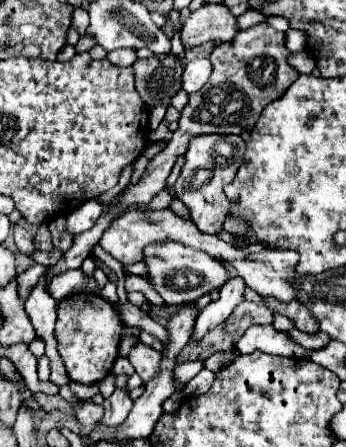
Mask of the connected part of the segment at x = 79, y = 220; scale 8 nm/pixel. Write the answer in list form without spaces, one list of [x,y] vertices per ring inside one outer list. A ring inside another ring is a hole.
[[[86,200],[82,206],[78,206],[76,210],[72,210],[66,216],[66,228],[64,232],[70,236],[78,236],[86,230],[90,230],[94,226],[94,222],[98,220],[98,216],[102,214],[102,204],[98,204],[96,200]]]

